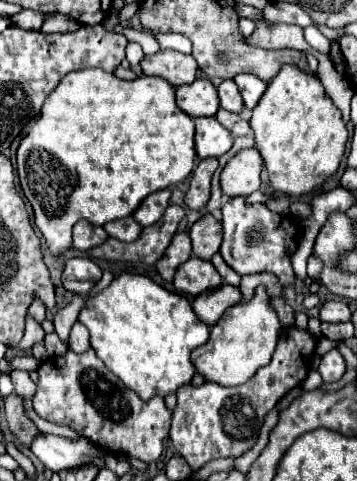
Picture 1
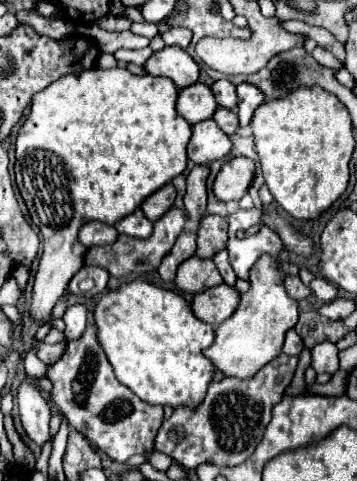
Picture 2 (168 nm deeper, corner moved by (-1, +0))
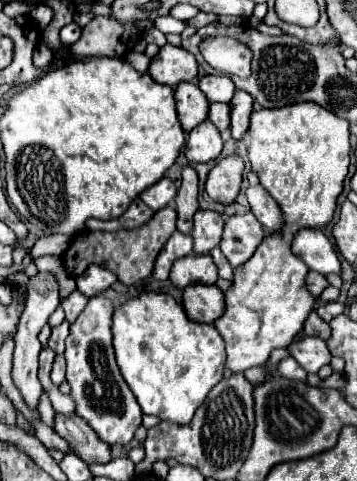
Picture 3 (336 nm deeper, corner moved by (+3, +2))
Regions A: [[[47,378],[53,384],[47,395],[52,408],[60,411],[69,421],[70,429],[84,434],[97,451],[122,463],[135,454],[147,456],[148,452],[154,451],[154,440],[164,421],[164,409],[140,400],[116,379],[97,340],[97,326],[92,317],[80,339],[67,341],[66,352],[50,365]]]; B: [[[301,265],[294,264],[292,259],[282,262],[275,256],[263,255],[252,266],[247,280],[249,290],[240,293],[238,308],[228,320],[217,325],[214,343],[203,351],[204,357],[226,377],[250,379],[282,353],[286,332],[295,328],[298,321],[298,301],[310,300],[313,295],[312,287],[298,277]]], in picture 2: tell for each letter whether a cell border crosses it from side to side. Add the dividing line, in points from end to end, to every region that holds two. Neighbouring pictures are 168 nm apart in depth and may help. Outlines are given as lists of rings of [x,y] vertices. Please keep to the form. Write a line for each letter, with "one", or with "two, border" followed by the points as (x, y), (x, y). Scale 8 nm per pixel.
A: one
B: two, border (297, 275), (288, 275), (284, 279), (283, 287), (297, 301)

